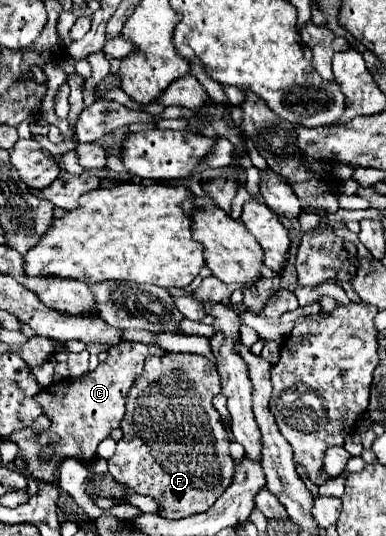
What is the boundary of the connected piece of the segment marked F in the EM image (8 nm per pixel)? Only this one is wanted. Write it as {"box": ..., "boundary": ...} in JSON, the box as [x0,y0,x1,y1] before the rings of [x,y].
{"box":[108,353,234,519],"boundary":[[[164,353],[148,355],[142,375],[130,387],[126,397],[126,415],[122,419],[124,439],[118,441],[116,453],[108,459],[110,475],[134,489],[136,493],[154,497],[162,511],[162,517],[182,519],[194,513],[208,511],[218,495],[226,491],[234,477],[234,461],[230,457],[230,439],[222,423],[222,417],[212,405],[212,397],[220,393],[220,379],[216,367],[196,353]]]}

